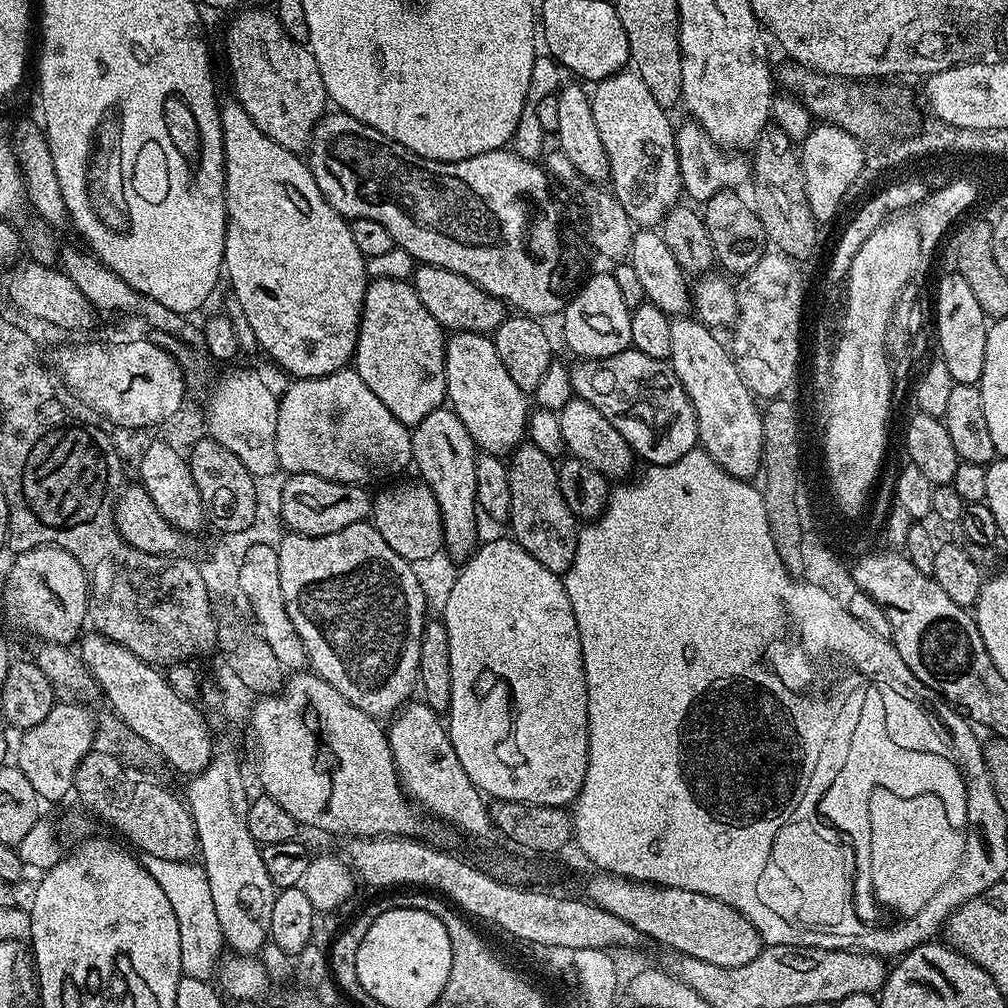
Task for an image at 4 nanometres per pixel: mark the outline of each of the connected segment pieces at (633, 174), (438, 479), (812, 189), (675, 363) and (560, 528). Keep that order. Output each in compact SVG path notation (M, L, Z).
M625 70L615 72L610 78L599 81L595 85L596 93L591 93L590 99L592 109L594 110L594 126L598 126L598 135L602 137L602 146L608 155L608 175L610 177L610 191L618 198L618 202L622 202L622 210L626 210L626 214L631 218L633 225L640 228L656 228L664 223L664 217L668 211L677 207L679 196L682 196L682 185L680 182L680 163L678 162L678 154L676 153L676 133L674 131L674 123L669 113L662 107L658 106L658 102L654 102L654 94L650 94L650 86L646 86L646 82L642 82L642 78L634 70Z
M441 406L434 409L422 422L418 422L412 429L412 464L420 471L419 479L433 491L441 510L441 525L444 528L443 551L449 552L457 562L463 561L466 554L471 554L478 547L476 540L476 516L478 505L476 502L476 487L474 486L474 466L478 449L476 443L470 438L466 426L462 426L462 418L453 412L451 407Z
M817 123L805 138L804 143L799 145L798 155L802 174L806 184L806 202L810 202L810 210L818 222L832 220L840 212L840 203L848 196L848 191L852 188L852 183L864 172L864 152L861 141L855 136L851 136L846 130L842 130L833 124Z
M673 317L670 363L696 411L699 447L734 478L751 481L752 475L761 471L764 458L762 408L740 377L736 361L725 341L723 344L716 336L719 335L695 317Z
M531 442L521 443L511 453L508 464L510 478L510 510L507 523L512 524L511 539L520 544L546 566L546 570L567 574L575 562L574 550L578 535L578 517L566 506L562 490L558 486L557 465L553 457L547 456Z

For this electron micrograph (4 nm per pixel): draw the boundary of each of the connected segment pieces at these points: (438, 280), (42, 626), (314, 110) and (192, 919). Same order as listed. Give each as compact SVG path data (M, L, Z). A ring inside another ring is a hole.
M420 264L410 277L412 289L422 298L422 306L430 310L430 318L438 322L441 328L449 333L483 332L495 333L498 326L506 318L506 305L498 297L482 290L470 278L462 278L462 274L454 274L445 268L433 264Z
M51 546L26 550L15 559L4 580L5 618L14 627L40 636L36 638L41 641L71 645L81 635L80 627L89 619L88 576L84 568L78 566L69 552Z
M246 8L233 15L237 16L229 22L228 33L224 36L224 52L228 55L228 68L232 71L232 88L236 91L233 92L234 98L242 110L246 110L248 119L254 122L254 126L266 134L266 138L274 138L278 146L291 152L307 153L312 131L330 104L322 74L318 74L318 62L314 62L314 54L307 44L299 44L287 36L275 11Z
M146 856L142 863L152 880L165 891L168 904L174 909L177 935L181 939L181 973L195 980L209 981L222 958L225 939L203 865L192 860L174 861L152 856Z

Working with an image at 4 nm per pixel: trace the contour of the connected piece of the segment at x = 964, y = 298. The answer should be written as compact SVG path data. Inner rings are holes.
M949 270L945 276L943 273L939 277L935 291L936 307L940 310L936 332L936 344L940 348L939 359L946 362L946 370L950 370L950 378L955 383L979 385L982 366L986 362L989 317L985 316L982 306L978 306L966 278L962 278L955 270Z

